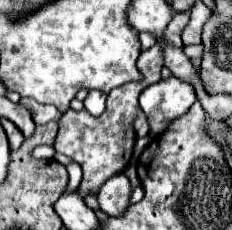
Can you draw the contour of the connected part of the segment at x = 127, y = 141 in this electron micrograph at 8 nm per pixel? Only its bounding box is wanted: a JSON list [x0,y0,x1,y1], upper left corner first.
[55,46,163,196]

